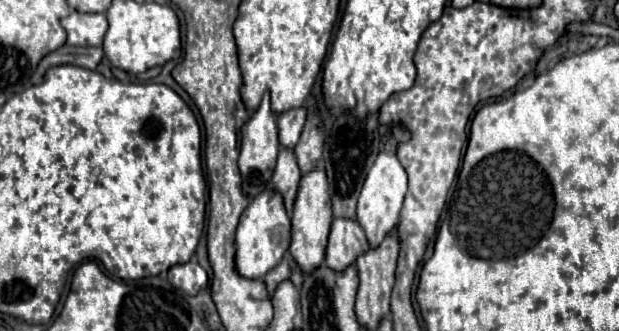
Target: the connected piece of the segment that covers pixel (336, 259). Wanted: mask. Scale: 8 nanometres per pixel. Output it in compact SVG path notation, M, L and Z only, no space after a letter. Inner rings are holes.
M333 220L325 254L325 266L333 272L345 272L349 266L355 264L355 260L363 252L367 252L367 248L369 242L357 222Z

